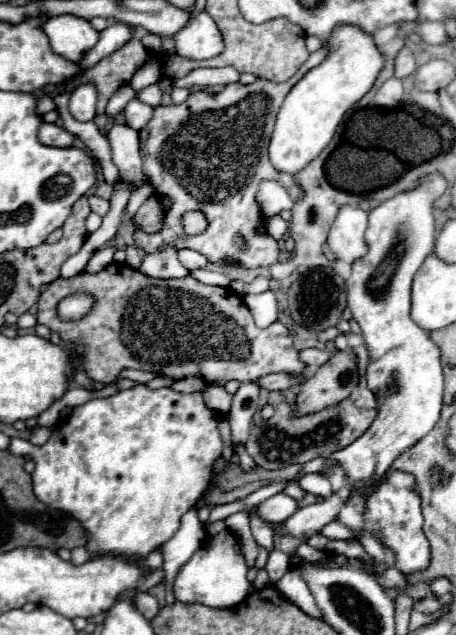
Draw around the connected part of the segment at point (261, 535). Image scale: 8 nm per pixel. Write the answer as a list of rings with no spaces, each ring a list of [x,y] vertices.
[[[249,517],[249,519],[251,519],[251,531],[253,531],[255,541],[257,541],[261,547],[265,547],[269,553],[275,551],[273,529],[271,529],[265,521],[261,521],[261,519],[257,519],[257,517]]]

